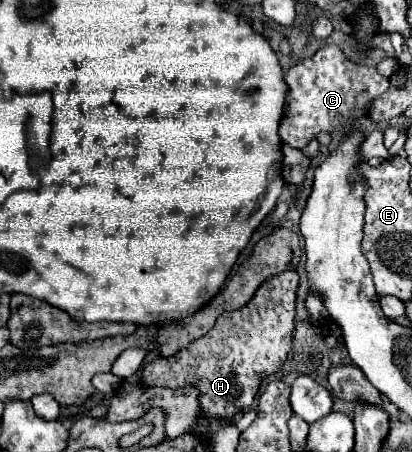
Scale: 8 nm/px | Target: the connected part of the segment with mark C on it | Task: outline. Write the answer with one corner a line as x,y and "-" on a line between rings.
334,47
334,53
318,51
308,59
300,59
288,69
286,83
290,87
290,111
280,123
280,137
296,149
302,149
320,131
350,129
362,117
364,107
388,89
388,77
374,71
374,67
352,63
338,47

